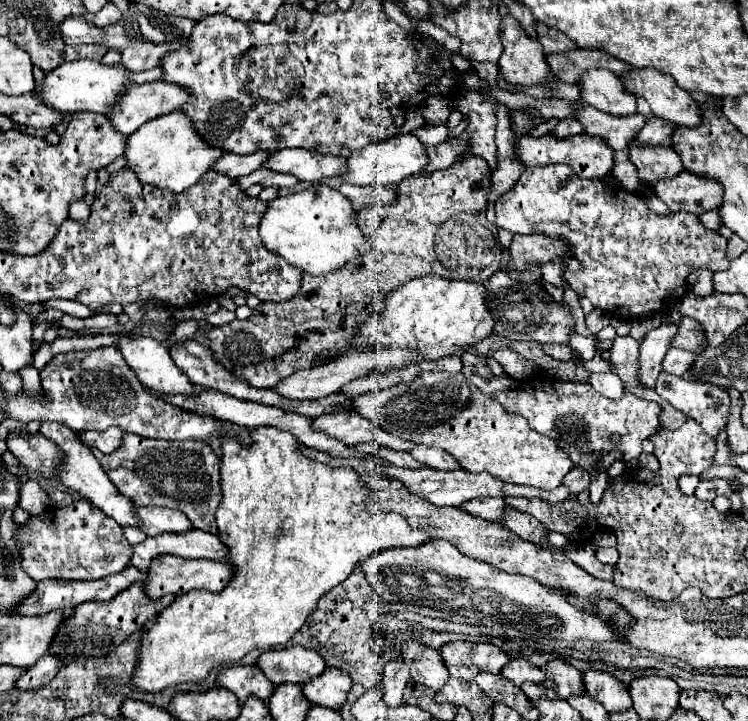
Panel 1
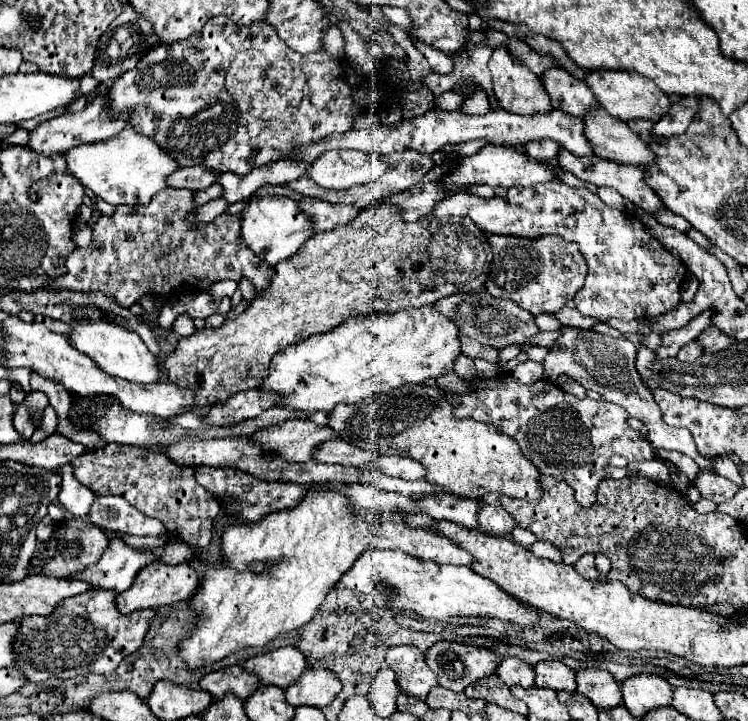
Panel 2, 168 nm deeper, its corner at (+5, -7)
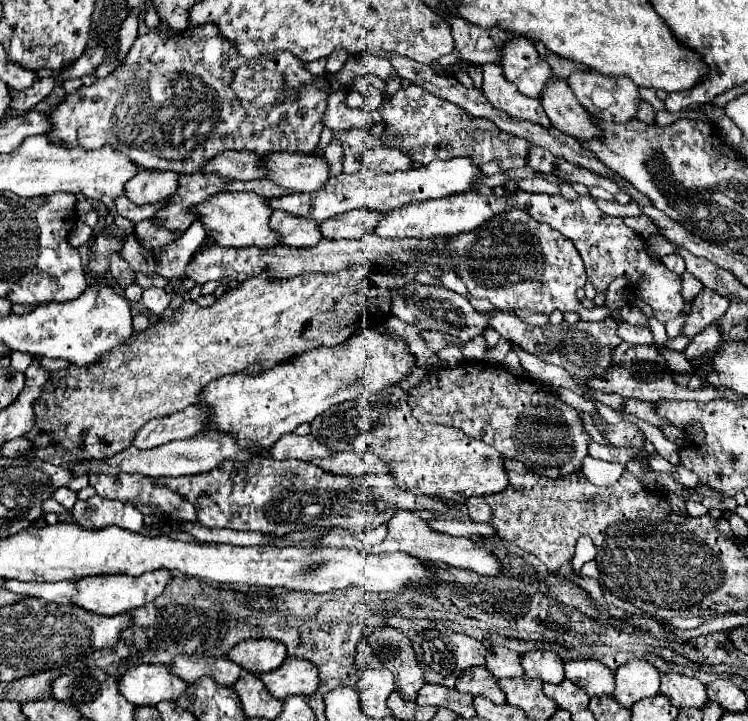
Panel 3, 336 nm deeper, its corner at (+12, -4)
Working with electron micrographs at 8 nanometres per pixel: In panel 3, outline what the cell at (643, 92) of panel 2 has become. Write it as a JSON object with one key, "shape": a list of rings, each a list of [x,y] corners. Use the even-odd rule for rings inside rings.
{"shape":[[[576,71],[566,81],[572,93],[576,95],[576,99],[580,101],[580,105],[596,119],[624,123],[632,119],[638,111],[640,93],[638,93],[638,87],[628,77],[608,77],[608,75],[600,75],[594,71]]]}

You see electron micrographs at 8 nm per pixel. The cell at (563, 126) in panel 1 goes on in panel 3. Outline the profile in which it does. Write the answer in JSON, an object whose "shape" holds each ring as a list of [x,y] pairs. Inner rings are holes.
{"shape":[[[420,85],[402,87],[380,105],[380,115],[384,125],[380,139],[384,147],[396,147],[402,153],[408,153],[408,157],[420,165],[428,165],[434,159],[452,157],[470,157],[476,167],[482,167],[488,161],[498,161],[500,171],[520,169],[526,165],[526,155],[530,149],[528,141],[500,131],[484,117],[472,117],[456,103],[436,97],[426,89],[420,89]]]}

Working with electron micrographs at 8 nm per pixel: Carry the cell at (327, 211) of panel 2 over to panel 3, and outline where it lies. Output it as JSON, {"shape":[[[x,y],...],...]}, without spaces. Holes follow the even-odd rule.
{"shape":[[[274,211],[270,215],[270,227],[278,233],[278,241],[284,247],[312,247],[322,239],[318,233],[318,223],[288,215],[284,211]]]}

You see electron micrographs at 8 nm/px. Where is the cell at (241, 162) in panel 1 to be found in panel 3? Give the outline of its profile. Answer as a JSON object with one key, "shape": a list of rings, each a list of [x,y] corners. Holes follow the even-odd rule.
{"shape":[[[142,169],[124,185],[124,195],[136,205],[148,205],[164,201],[176,193],[178,173],[174,171],[146,171]]]}

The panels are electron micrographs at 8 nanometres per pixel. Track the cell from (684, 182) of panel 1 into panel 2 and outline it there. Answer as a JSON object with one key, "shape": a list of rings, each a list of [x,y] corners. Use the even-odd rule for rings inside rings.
{"shape":[[[561,150],[561,152],[559,152],[557,162],[561,164],[563,170],[575,174],[577,178],[581,178],[581,180],[585,180],[585,182],[591,182],[591,184],[595,184],[595,186],[611,186],[611,188],[615,188],[619,194],[623,194],[623,196],[629,198],[635,206],[643,208],[643,210],[649,212],[649,214],[655,214],[655,212],[665,210],[665,208],[663,208],[663,202],[659,200],[659,196],[655,196],[655,192],[651,192],[651,188],[647,188],[647,180],[643,180],[643,170],[637,168],[637,166],[615,164],[615,162],[603,160],[603,158],[599,158],[599,156],[579,158],[579,156],[571,156],[571,152],[567,152],[567,150]]]}

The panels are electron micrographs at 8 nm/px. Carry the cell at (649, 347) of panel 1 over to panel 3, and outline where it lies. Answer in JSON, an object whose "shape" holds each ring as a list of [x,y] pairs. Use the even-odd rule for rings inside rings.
{"shape":[[[704,287],[692,301],[692,313],[688,315],[682,333],[692,339],[696,333],[704,331],[710,323],[714,323],[718,317],[722,317],[726,313],[728,305],[730,303],[726,297]]]}

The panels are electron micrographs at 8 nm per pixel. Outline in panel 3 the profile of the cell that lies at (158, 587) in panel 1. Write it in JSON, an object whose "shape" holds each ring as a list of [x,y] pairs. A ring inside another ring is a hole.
{"shape":[[[166,569],[144,573],[140,577],[128,575],[112,575],[112,577],[84,577],[76,581],[76,597],[72,597],[72,605],[88,609],[98,615],[120,615],[130,609],[138,609],[148,601],[154,601],[170,581],[170,573]]]}

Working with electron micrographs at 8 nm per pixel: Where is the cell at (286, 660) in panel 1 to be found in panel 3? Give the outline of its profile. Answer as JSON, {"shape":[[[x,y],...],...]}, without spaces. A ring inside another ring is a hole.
{"shape":[[[248,639],[236,643],[230,651],[228,657],[244,667],[250,673],[268,673],[272,669],[278,669],[286,655],[286,647],[280,641],[274,639]]]}

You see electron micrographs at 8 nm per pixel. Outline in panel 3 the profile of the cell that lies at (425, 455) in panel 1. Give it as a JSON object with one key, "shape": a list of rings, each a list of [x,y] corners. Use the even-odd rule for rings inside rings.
{"shape":[[[334,453],[332,457],[316,459],[310,463],[334,475],[366,475],[366,473],[386,475],[388,473],[388,465],[380,461],[380,457],[376,457],[374,453]]]}

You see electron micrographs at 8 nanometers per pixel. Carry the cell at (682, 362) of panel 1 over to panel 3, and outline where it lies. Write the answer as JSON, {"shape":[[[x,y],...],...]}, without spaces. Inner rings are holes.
{"shape":[[[712,323],[708,329],[704,329],[702,333],[698,333],[698,335],[692,339],[692,343],[686,347],[684,355],[686,355],[686,359],[702,357],[706,351],[714,349],[720,341],[722,341],[722,339],[720,339],[720,329],[718,329],[716,323]]]}

